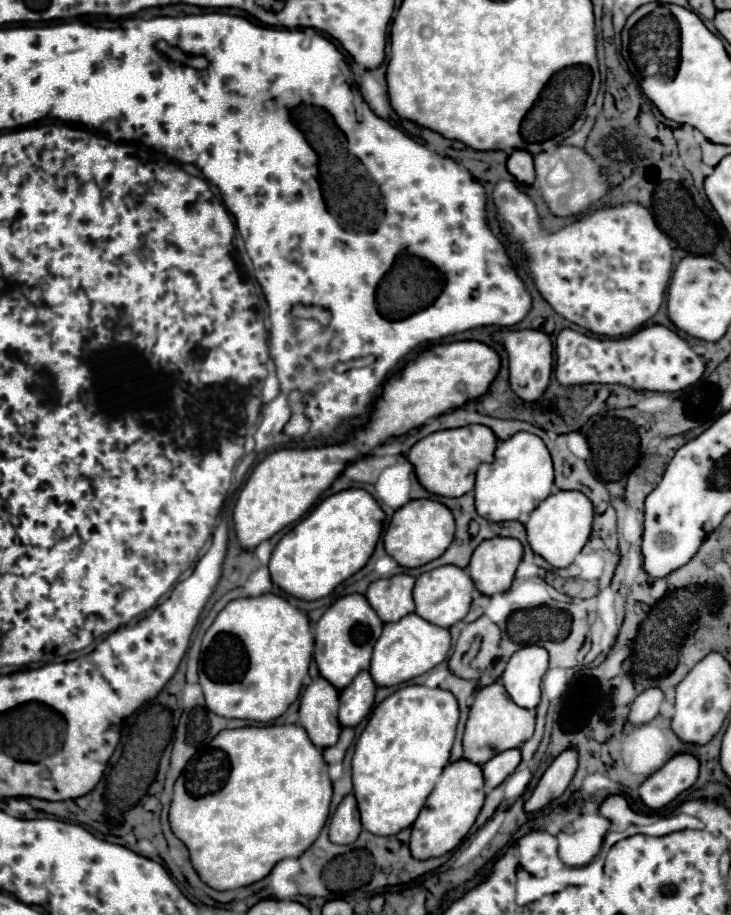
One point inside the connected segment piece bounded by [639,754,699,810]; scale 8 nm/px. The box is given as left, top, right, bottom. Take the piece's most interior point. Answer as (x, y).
(679, 773)

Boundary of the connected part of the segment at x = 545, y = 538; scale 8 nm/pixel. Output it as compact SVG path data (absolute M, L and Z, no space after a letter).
M555 492L547 496L529 516L525 528L527 528L527 540L535 554L545 558L553 568L567 568L575 556L581 552L585 542L591 534L591 522L593 522L593 504L589 504L589 498L581 492Z

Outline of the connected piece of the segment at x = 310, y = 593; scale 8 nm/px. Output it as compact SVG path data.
M349 488L321 500L275 546L269 560L273 584L299 600L325 598L367 564L381 536L383 520L385 514L375 498L361 488Z

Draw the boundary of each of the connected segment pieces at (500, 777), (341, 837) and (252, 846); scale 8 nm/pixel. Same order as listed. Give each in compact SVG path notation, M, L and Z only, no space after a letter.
M505 750L497 756L493 756L481 770L485 778L485 788L493 790L497 788L521 762L521 752L519 750Z
M353 794L345 796L343 802L337 806L331 824L329 824L329 840L333 844L351 844L357 840L361 832L361 820L357 812L357 800Z
M247 726L247 728L237 728L237 730L223 730L211 740L209 748L199 756L199 760L195 760L187 770L189 772L183 772L175 782L175 794L173 794L173 802L169 810L169 824L171 824L173 834L187 846L189 860L195 872L213 890L235 890L235 888L249 886L253 882L263 880L279 860L299 858L313 844L313 840L317 840L321 828L325 826L330 816L333 786L327 774L327 764L323 760L321 750L313 746L313 742L309 740L307 732L301 726L263 726L263 728Z

